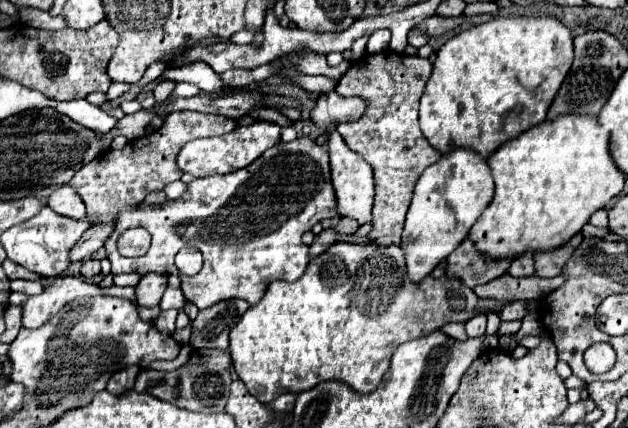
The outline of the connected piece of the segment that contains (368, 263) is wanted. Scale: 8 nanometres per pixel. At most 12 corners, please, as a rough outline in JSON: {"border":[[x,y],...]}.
{"border":[[335,243],[229,333],[259,401],[343,381],[481,313],[403,249]]}

